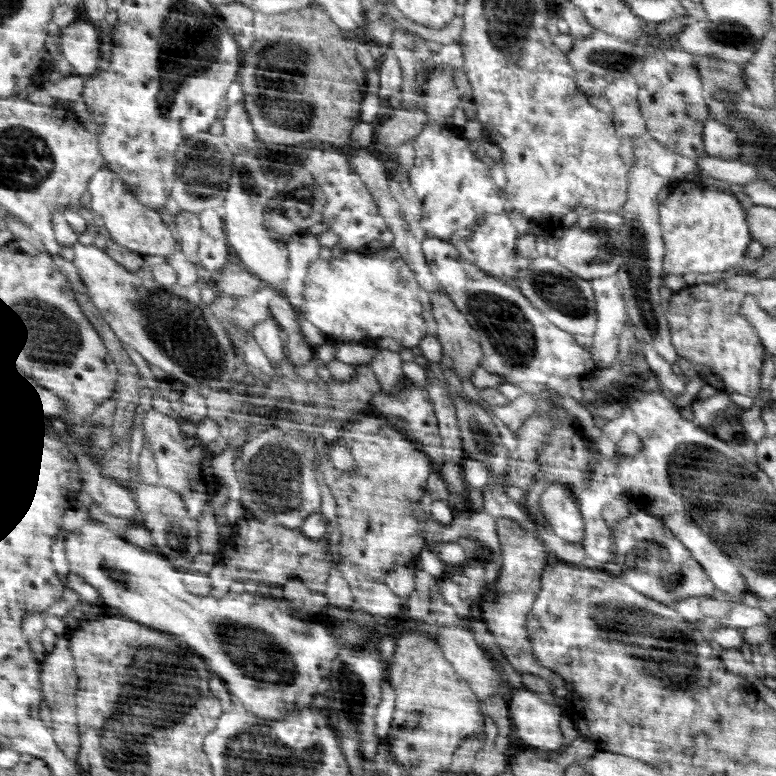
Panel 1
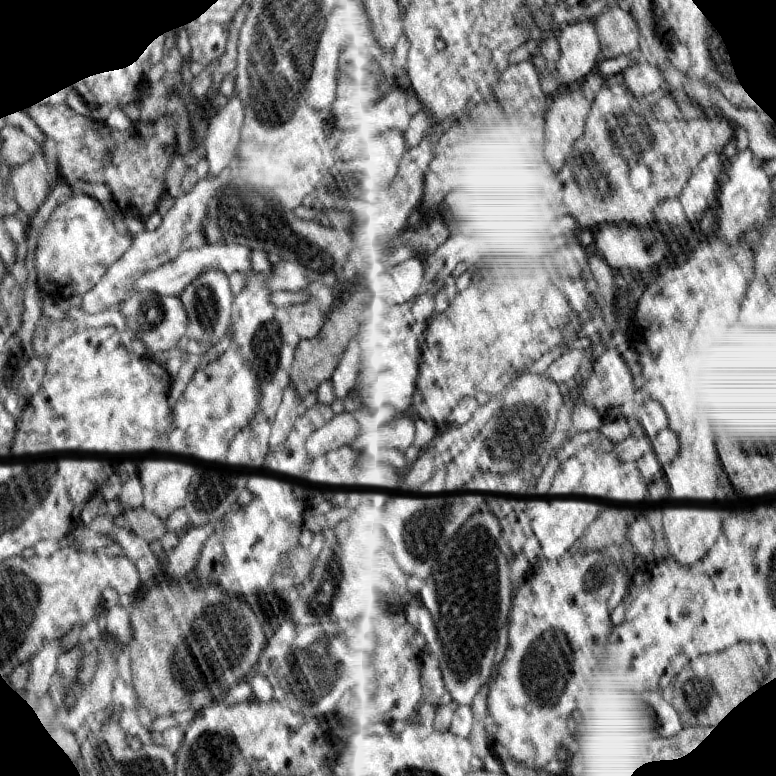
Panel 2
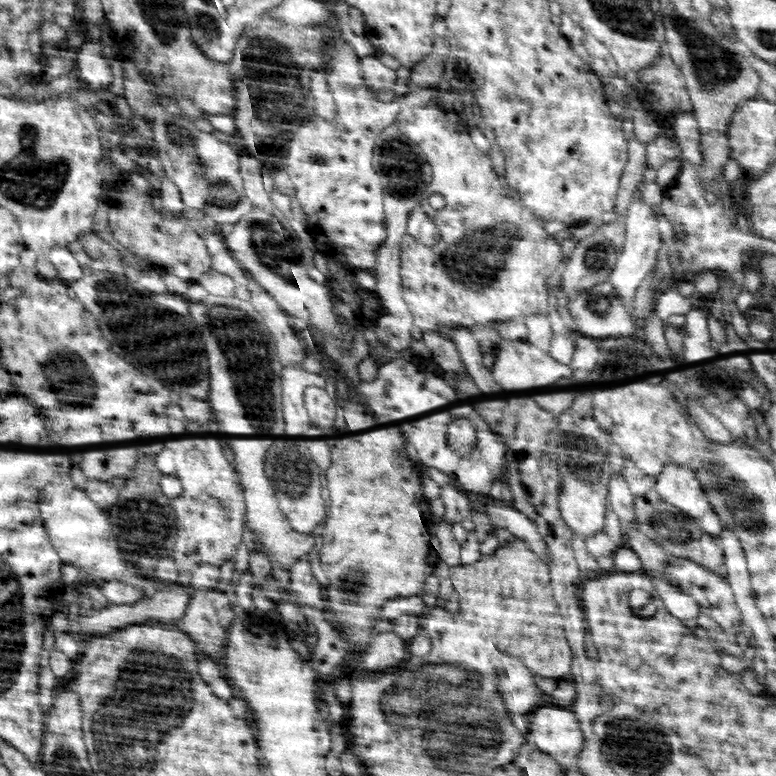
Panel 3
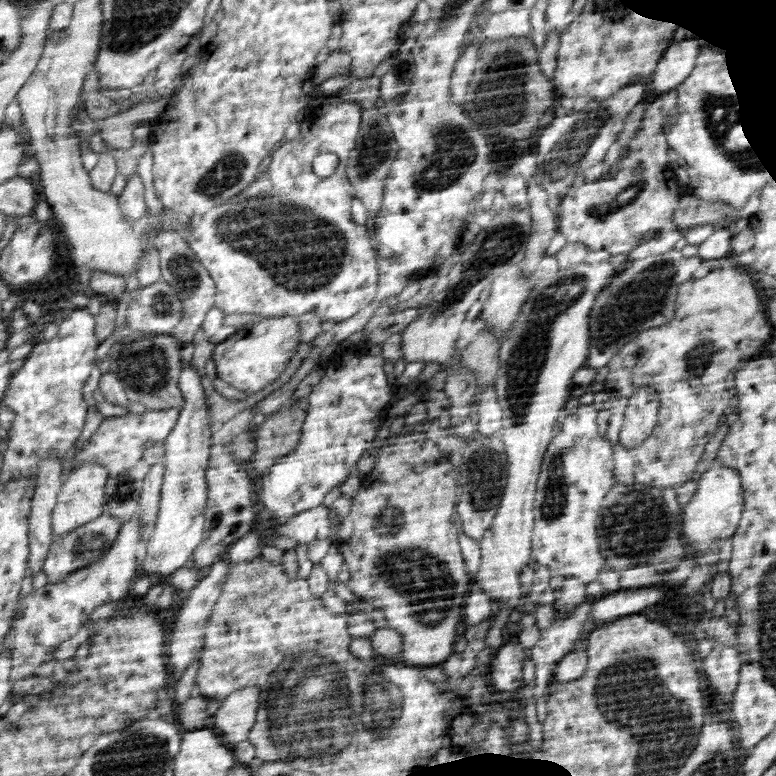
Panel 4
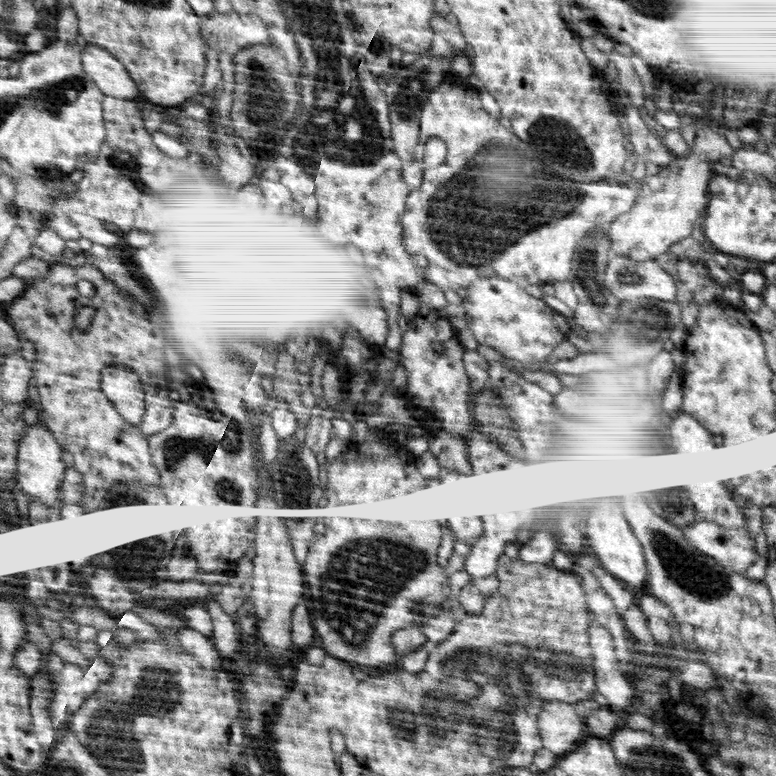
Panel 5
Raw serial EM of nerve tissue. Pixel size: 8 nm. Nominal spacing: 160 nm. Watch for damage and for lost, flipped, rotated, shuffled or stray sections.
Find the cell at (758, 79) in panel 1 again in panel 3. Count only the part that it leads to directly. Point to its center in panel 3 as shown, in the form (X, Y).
(755, 130)

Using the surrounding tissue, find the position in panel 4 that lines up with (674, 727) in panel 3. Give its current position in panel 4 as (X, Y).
(95, 746)

